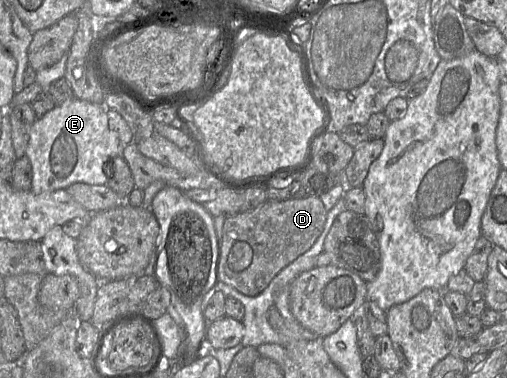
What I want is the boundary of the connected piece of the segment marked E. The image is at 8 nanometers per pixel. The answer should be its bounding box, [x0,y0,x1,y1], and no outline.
[26,97,121,194]

